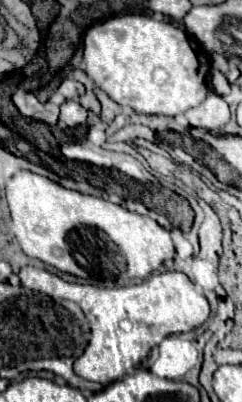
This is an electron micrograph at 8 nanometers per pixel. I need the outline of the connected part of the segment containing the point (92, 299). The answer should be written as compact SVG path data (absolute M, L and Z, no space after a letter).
M24 267L18 277L28 289L46 293L52 299L68 299L80 305L80 309L90 321L92 337L82 357L76 359L74 371L82 379L96 381L102 385L124 377L130 369L144 361L150 349L156 347L164 337L172 333L188 333L194 327L200 327L210 315L208 299L194 289L192 281L184 273L178 271L156 273L140 285L118 289L68 283L62 277L40 267Z

